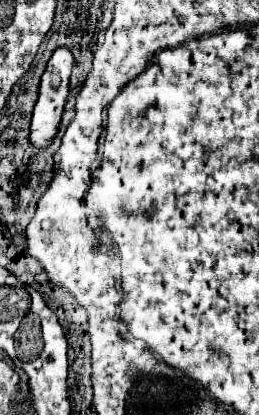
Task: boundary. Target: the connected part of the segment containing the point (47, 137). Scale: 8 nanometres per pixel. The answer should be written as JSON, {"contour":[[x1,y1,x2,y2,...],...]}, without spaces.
{"contour":[[59,48,47,62,47,70,41,78,39,100,31,120,31,144,35,148,47,148,57,134,63,106,69,92,69,76,73,68,73,54,67,48]]}

